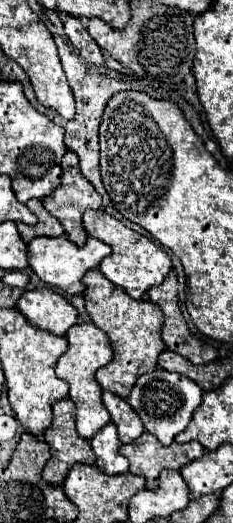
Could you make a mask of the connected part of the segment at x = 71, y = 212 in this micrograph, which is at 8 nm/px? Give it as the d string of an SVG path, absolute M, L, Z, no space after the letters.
M68 150L62 158L62 184L42 200L44 208L60 220L68 238L82 246L82 214L88 208L100 208L100 194L80 172L78 156Z

